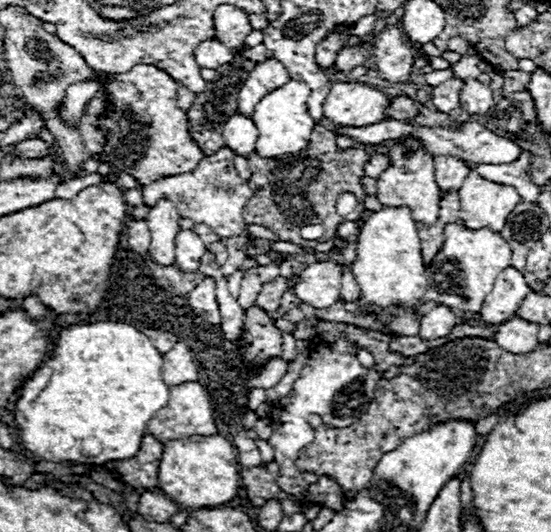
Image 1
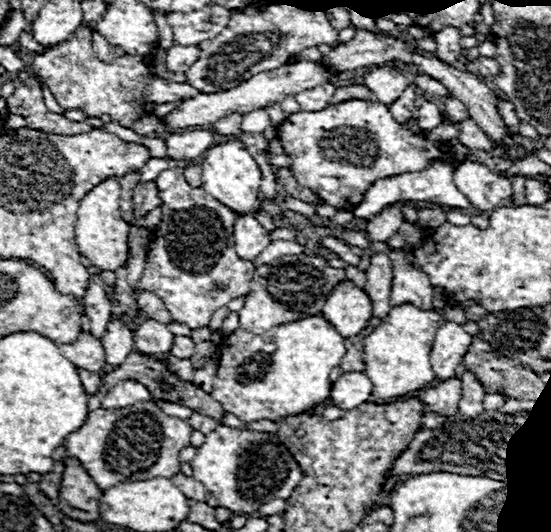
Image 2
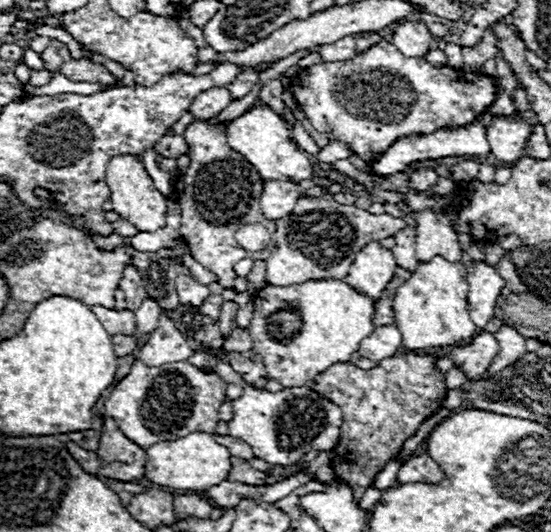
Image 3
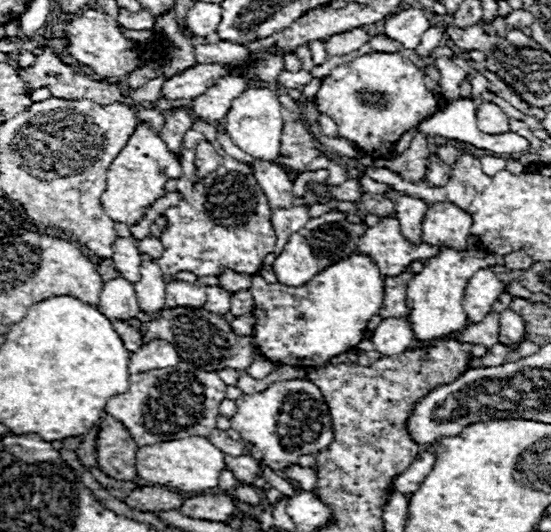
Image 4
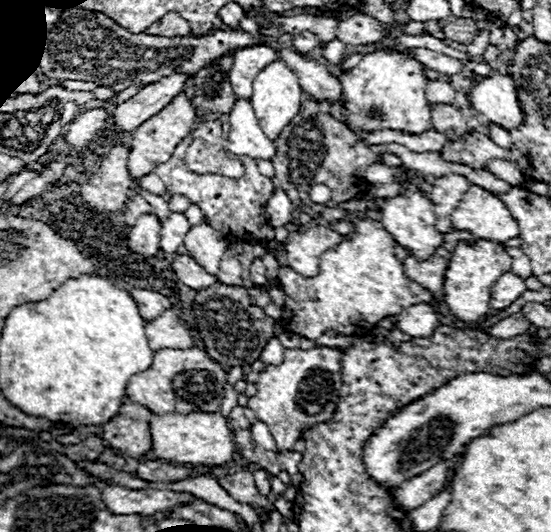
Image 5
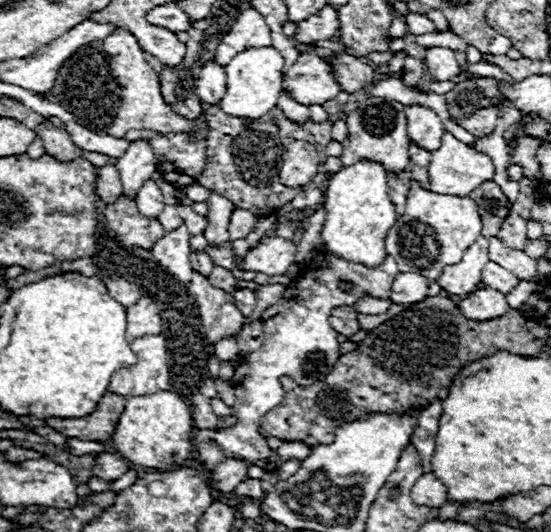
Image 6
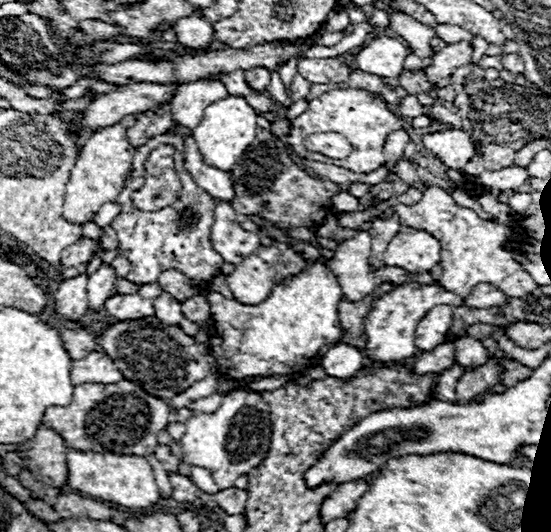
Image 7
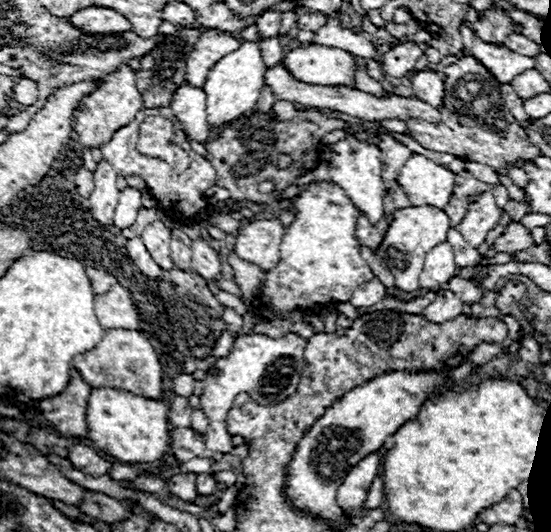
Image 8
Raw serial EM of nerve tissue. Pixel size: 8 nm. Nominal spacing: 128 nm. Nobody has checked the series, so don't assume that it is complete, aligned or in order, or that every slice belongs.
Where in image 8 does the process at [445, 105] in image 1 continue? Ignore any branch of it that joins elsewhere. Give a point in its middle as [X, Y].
[395, 64]

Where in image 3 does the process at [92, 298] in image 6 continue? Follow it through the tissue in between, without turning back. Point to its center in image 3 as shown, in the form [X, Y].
[43, 382]

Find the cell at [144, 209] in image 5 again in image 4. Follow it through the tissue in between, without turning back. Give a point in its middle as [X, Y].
[127, 257]

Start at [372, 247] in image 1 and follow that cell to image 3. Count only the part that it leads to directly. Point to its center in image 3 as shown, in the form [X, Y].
[300, 331]

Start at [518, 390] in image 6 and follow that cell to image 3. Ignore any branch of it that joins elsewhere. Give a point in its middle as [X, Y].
[496, 469]

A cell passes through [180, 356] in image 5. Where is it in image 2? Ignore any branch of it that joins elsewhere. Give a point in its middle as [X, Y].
[140, 442]

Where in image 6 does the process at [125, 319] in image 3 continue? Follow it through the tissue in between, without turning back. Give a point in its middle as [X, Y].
[137, 165]

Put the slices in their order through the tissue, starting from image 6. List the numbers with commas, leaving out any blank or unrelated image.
6, 1, 8, 5, 7, 4, 2, 3

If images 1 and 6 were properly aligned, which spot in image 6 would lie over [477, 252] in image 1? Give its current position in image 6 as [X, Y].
[444, 227]

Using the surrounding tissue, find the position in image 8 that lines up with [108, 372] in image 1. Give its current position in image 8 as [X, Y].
[43, 294]

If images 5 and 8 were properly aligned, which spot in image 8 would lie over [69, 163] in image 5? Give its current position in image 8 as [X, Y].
[20, 143]

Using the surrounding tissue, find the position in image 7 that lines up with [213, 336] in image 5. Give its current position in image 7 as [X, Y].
[139, 363]

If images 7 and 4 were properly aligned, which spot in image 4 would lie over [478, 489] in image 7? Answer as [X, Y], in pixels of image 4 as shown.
[526, 444]

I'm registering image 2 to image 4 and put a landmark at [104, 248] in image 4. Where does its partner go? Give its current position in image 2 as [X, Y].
[70, 281]

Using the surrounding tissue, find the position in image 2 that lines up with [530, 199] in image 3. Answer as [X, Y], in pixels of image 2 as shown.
[503, 259]

